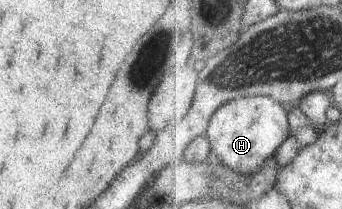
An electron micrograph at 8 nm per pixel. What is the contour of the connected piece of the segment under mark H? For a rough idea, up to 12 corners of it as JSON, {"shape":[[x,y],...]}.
{"shape":[[270,96],[223,105],[207,135],[215,158],[253,176],[292,131]]}

